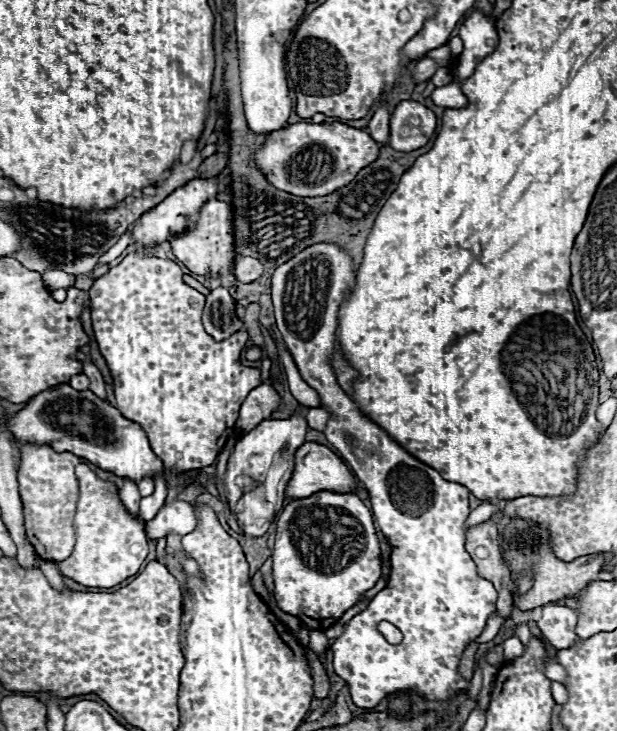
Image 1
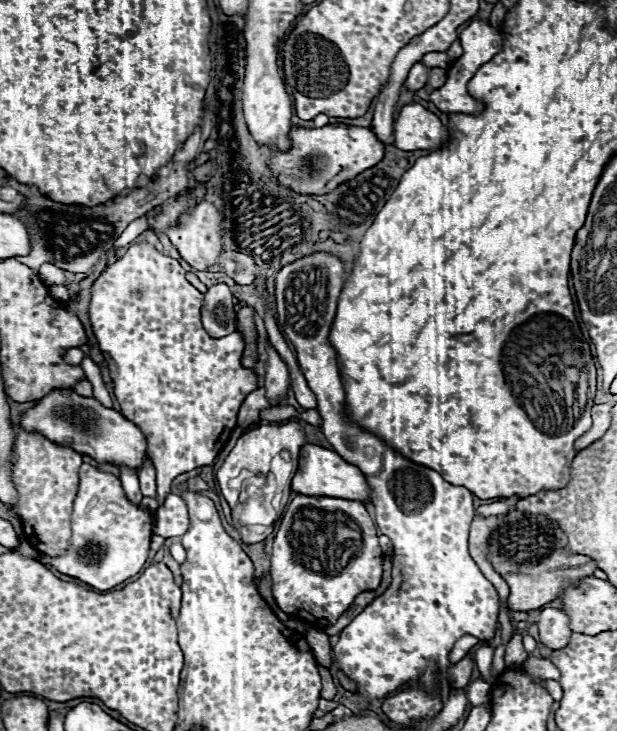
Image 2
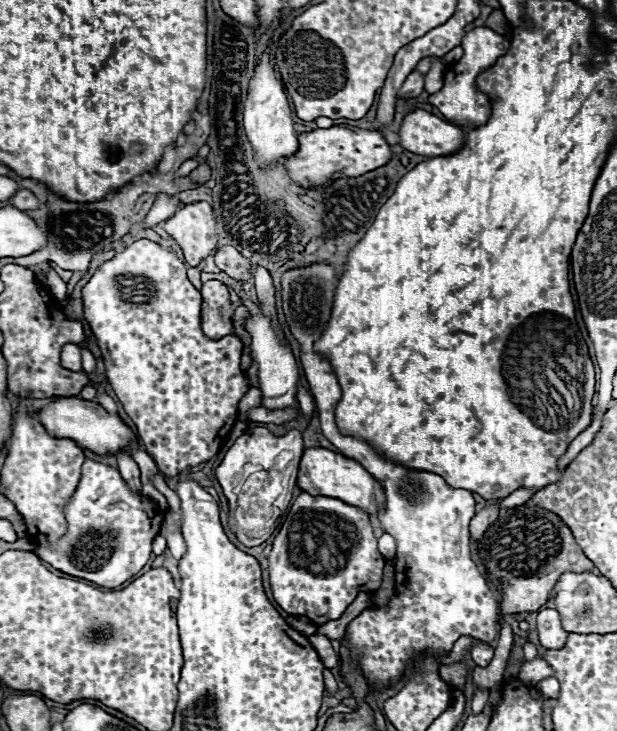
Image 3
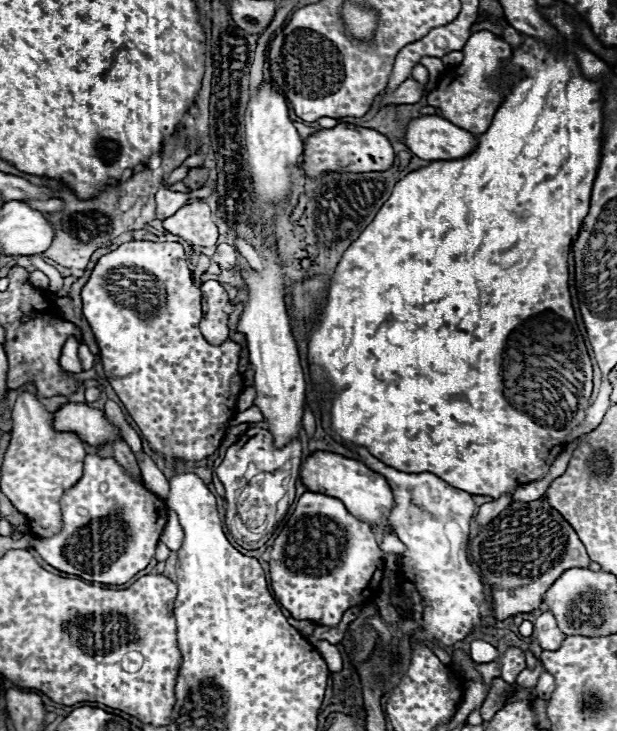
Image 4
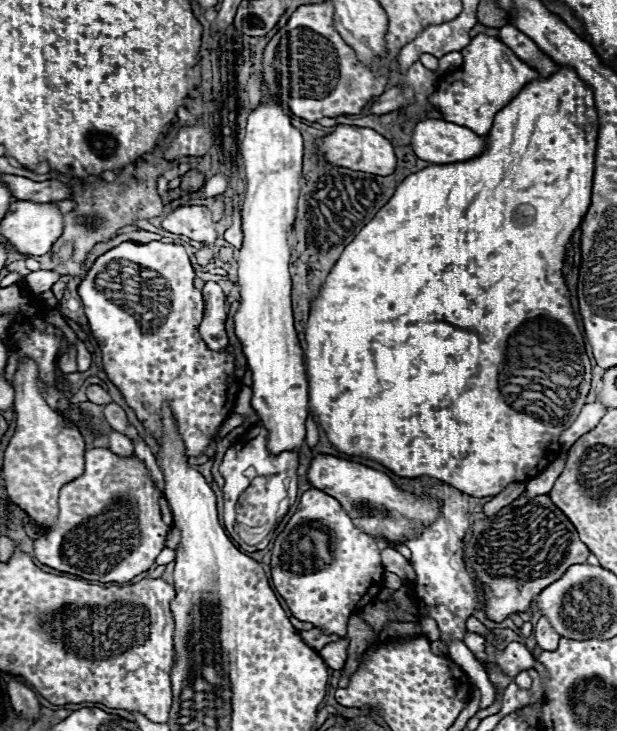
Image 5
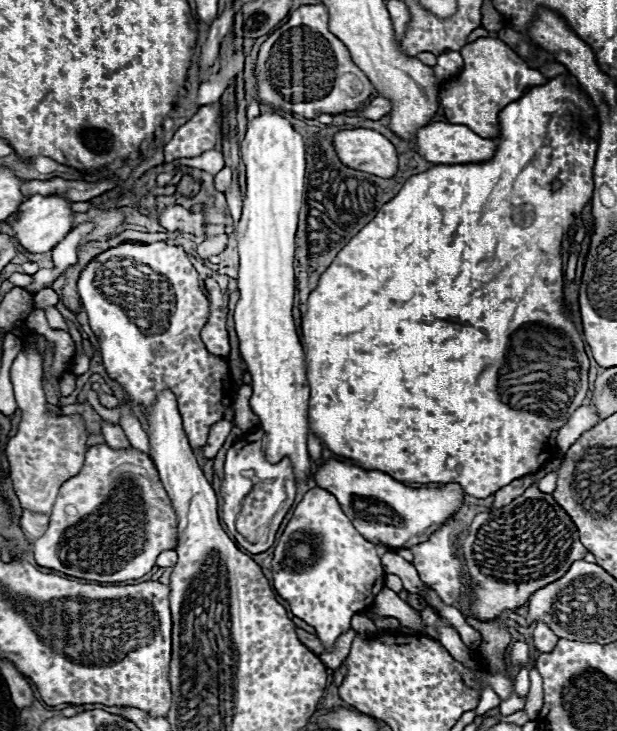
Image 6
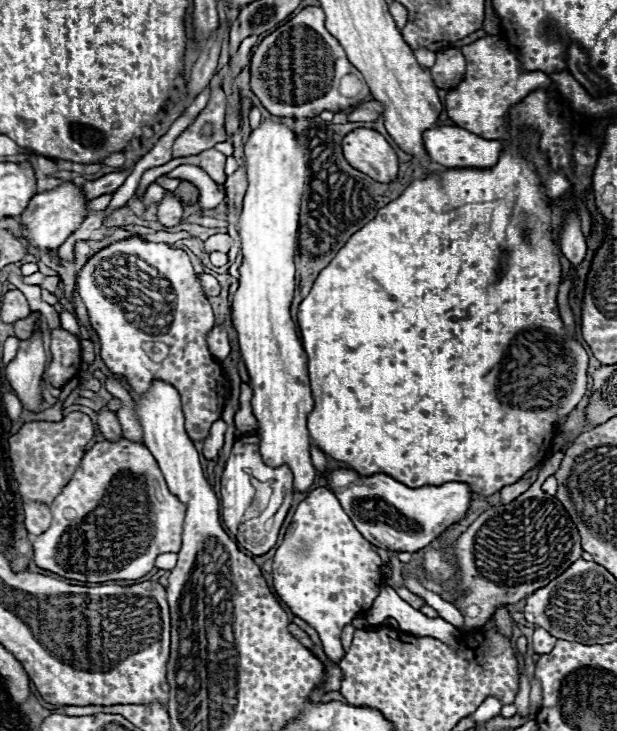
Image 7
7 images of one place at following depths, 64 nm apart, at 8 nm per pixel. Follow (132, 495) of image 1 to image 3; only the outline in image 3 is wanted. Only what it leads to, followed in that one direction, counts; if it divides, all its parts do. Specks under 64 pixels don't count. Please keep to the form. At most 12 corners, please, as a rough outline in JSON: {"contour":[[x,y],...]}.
{"contour":[[118,452],[118,470],[132,492],[140,494],[138,464]]}

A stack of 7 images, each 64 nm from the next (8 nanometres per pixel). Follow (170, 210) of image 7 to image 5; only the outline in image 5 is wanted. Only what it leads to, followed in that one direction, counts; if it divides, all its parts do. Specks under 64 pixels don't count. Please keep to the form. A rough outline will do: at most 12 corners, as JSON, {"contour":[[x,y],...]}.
{"contour":[[182,206],[162,228],[208,246],[218,238],[206,206]]}

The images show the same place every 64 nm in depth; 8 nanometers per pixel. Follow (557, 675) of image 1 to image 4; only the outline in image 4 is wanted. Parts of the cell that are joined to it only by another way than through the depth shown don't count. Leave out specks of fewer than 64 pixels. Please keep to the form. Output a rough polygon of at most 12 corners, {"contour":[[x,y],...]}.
{"contour":[[542,664],[524,668],[516,684],[534,688],[542,670]]}

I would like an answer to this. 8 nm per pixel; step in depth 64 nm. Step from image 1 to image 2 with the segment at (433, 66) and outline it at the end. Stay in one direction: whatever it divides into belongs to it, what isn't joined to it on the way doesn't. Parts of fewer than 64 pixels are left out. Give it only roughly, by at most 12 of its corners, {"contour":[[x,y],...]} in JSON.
{"contour":[[414,64],[406,86],[420,90],[430,76],[428,66]]}

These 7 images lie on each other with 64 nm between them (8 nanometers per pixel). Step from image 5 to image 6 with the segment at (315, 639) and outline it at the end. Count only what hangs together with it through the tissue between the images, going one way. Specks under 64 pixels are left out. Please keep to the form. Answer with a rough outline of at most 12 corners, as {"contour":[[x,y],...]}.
{"contour":[[300,628],[296,634],[302,644],[306,644],[312,652],[320,654],[324,644],[316,634],[308,634]]}

